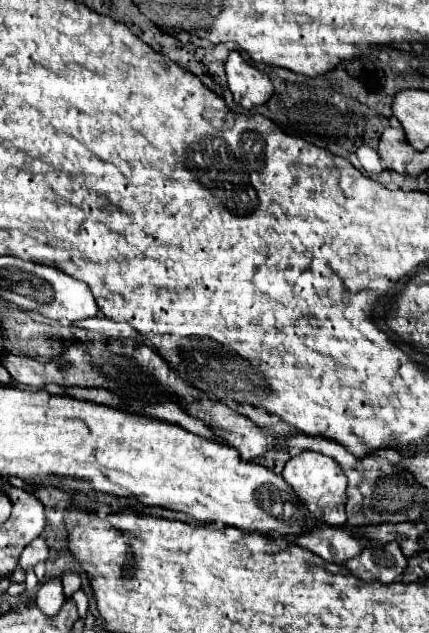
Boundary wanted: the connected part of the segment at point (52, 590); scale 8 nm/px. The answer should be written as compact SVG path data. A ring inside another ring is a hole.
M49 579L41 583L37 591L37 607L41 609L41 613L45 613L47 617L53 617L59 613L63 603L65 603L65 595L59 579Z

